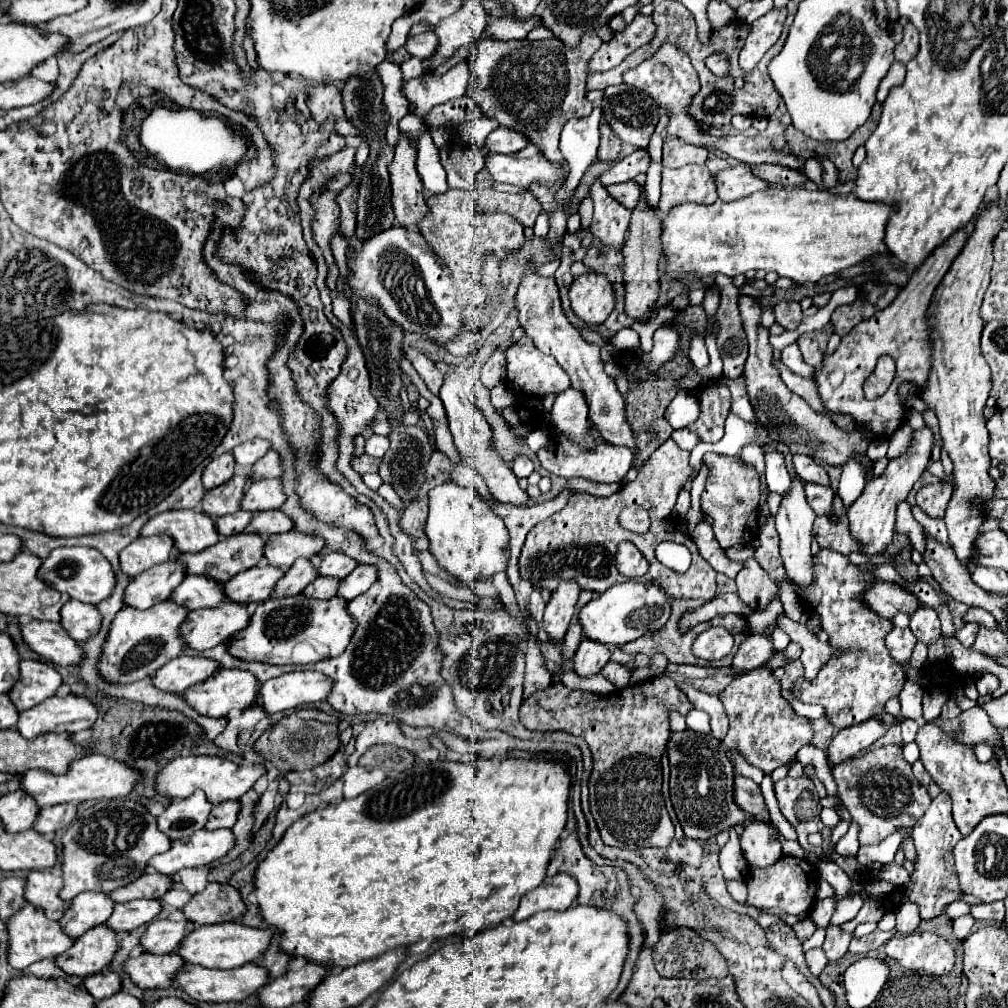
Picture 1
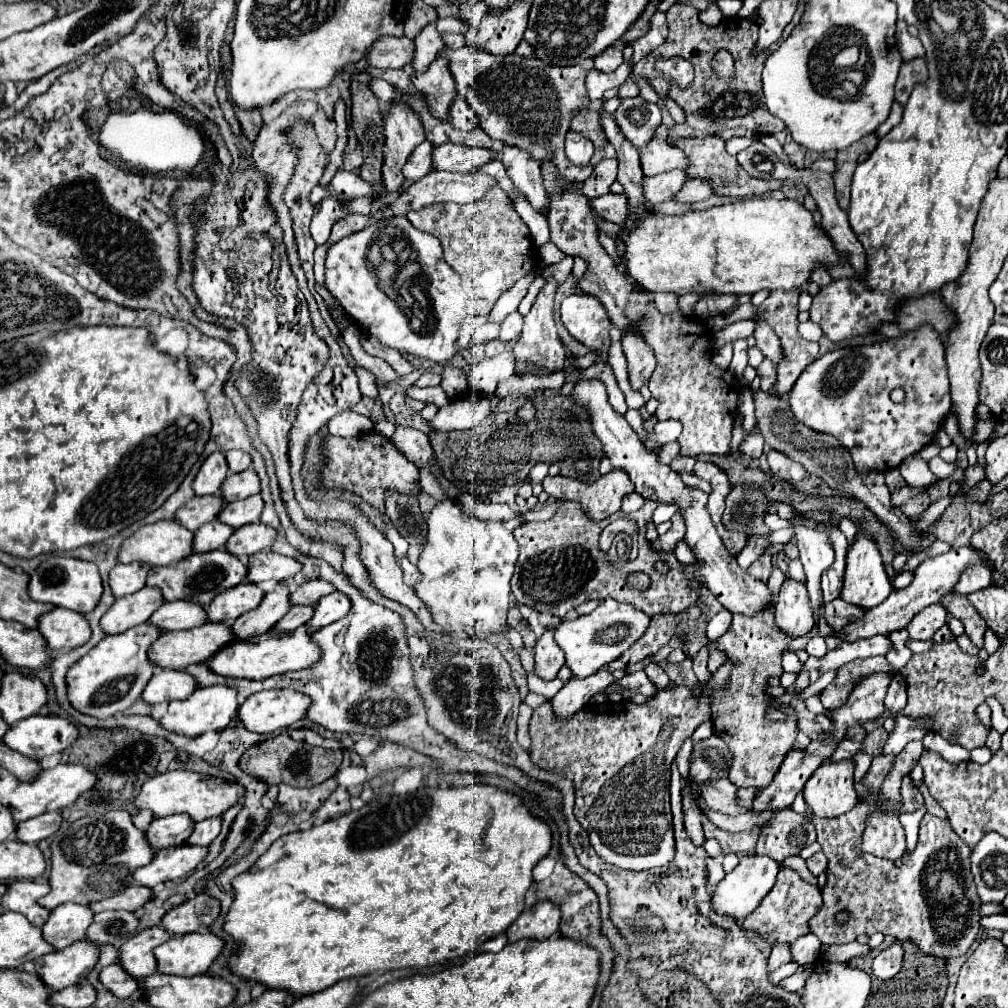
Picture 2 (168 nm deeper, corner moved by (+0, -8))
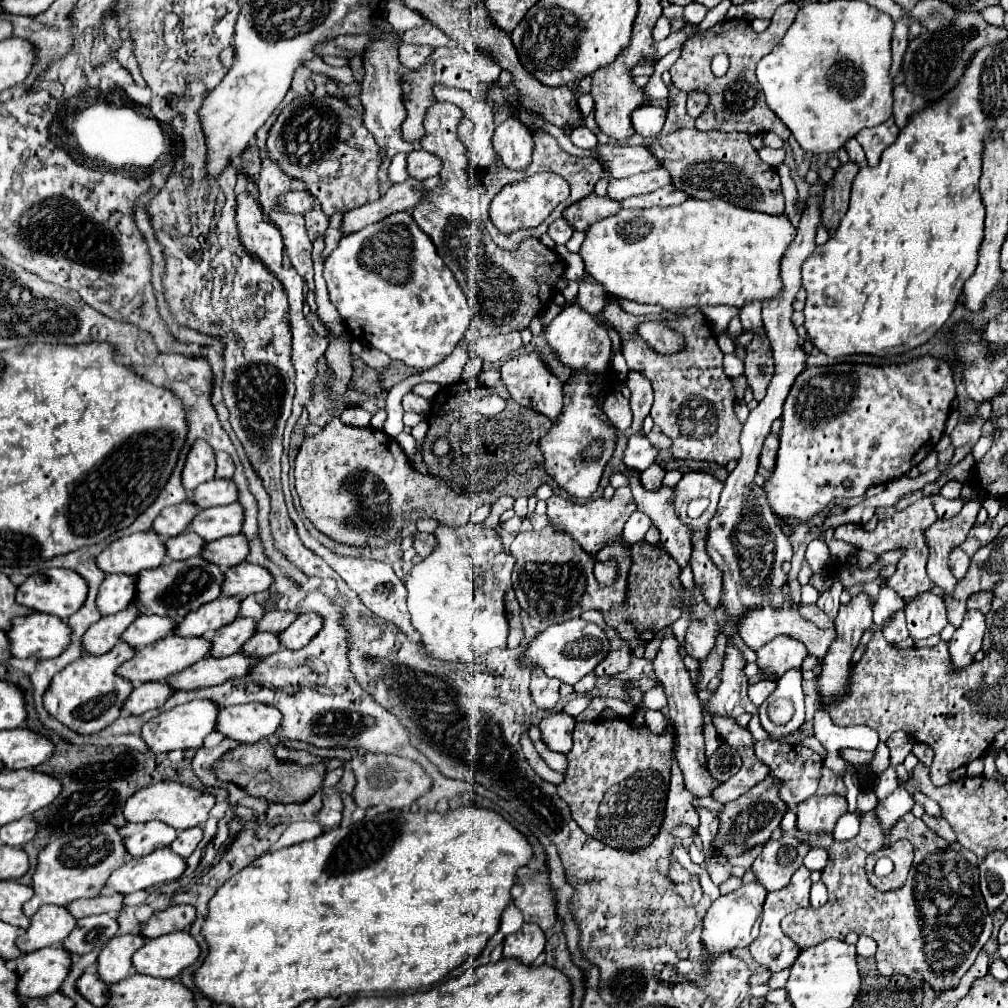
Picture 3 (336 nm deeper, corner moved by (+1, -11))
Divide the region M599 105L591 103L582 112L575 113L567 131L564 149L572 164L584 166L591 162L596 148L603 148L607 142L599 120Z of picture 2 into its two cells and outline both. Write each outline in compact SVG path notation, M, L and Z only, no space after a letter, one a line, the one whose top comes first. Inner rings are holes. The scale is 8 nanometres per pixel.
M591 103L582 112L575 113L571 119L570 130L576 131L589 138L596 148L603 148L607 142L599 120L599 105Z
M569 130L564 141L564 149L568 160L572 161L572 164L584 166L591 162L591 156L594 154L596 147L583 134Z

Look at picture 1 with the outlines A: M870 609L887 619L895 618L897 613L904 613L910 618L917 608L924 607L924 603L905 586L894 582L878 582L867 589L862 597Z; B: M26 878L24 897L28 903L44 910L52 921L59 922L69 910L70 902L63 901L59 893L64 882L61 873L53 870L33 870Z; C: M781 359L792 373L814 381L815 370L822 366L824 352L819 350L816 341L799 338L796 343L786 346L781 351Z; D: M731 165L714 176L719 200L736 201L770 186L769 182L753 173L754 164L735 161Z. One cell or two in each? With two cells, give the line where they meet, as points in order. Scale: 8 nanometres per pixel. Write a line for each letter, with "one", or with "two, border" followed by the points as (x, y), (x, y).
A: one
B: one
C: two, border (797, 341), (802, 358), (814, 370)
D: one

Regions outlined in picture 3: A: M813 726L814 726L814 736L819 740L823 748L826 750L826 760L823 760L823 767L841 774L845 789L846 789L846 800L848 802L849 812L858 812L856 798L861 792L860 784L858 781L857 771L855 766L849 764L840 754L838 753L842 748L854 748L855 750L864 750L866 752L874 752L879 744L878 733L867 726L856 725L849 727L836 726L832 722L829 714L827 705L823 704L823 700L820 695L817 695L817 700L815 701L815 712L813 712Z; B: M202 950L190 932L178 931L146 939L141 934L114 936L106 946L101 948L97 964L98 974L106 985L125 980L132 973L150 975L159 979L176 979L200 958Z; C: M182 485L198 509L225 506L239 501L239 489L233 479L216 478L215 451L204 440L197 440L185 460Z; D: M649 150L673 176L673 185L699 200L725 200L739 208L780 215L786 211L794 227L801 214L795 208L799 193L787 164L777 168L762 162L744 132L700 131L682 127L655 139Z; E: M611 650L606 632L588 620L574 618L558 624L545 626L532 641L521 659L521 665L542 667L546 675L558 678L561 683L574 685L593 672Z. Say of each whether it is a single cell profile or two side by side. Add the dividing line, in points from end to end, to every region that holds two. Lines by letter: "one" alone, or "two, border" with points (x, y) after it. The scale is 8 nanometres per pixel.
A: one
B: two, border (147, 939), (131, 958), (135, 972)
C: two, border (216, 478), (201, 483), (188, 496)
D: two, border (777, 168), (776, 171), (780, 179), (785, 210)
E: one

